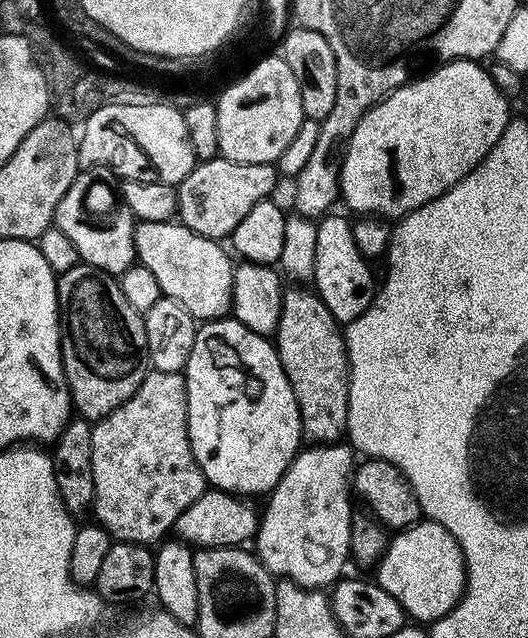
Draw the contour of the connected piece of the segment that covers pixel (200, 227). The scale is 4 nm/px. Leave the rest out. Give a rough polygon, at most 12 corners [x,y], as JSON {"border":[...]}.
{"border":[[198,161],[177,220],[221,242],[280,182],[271,163]]}

